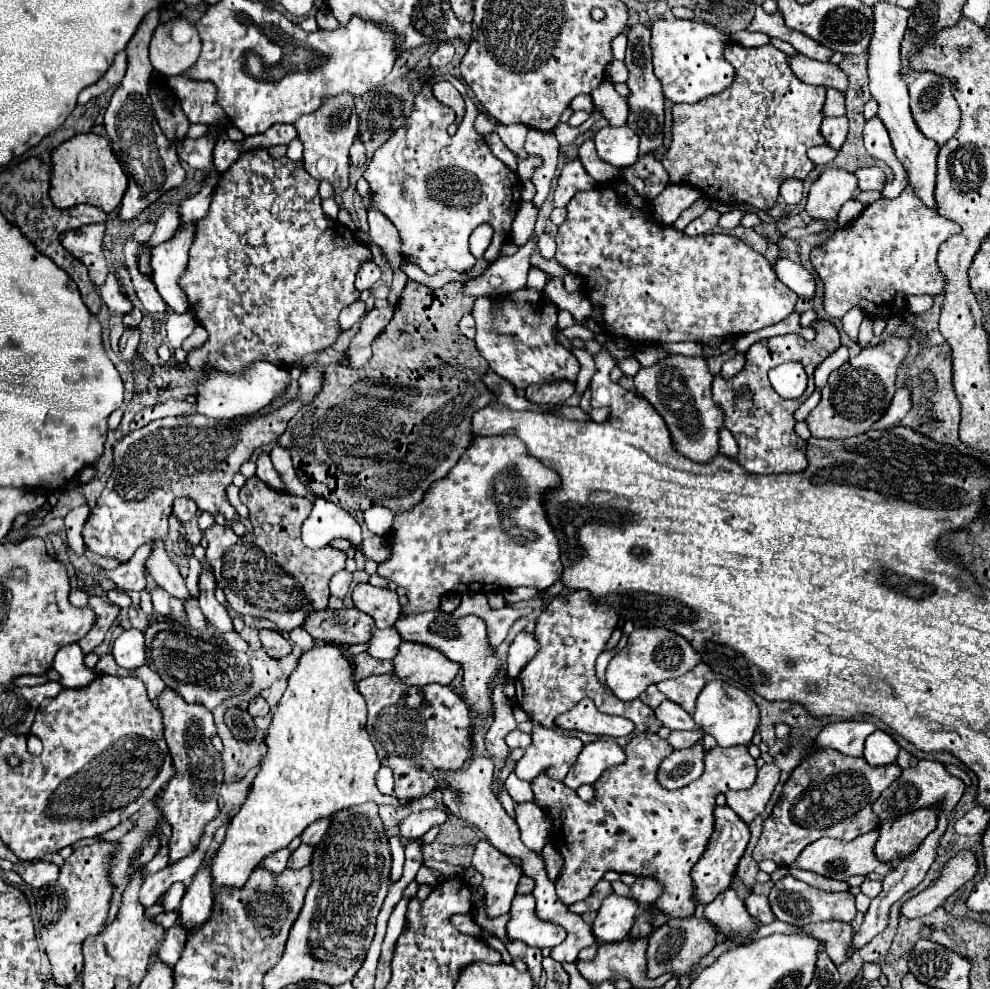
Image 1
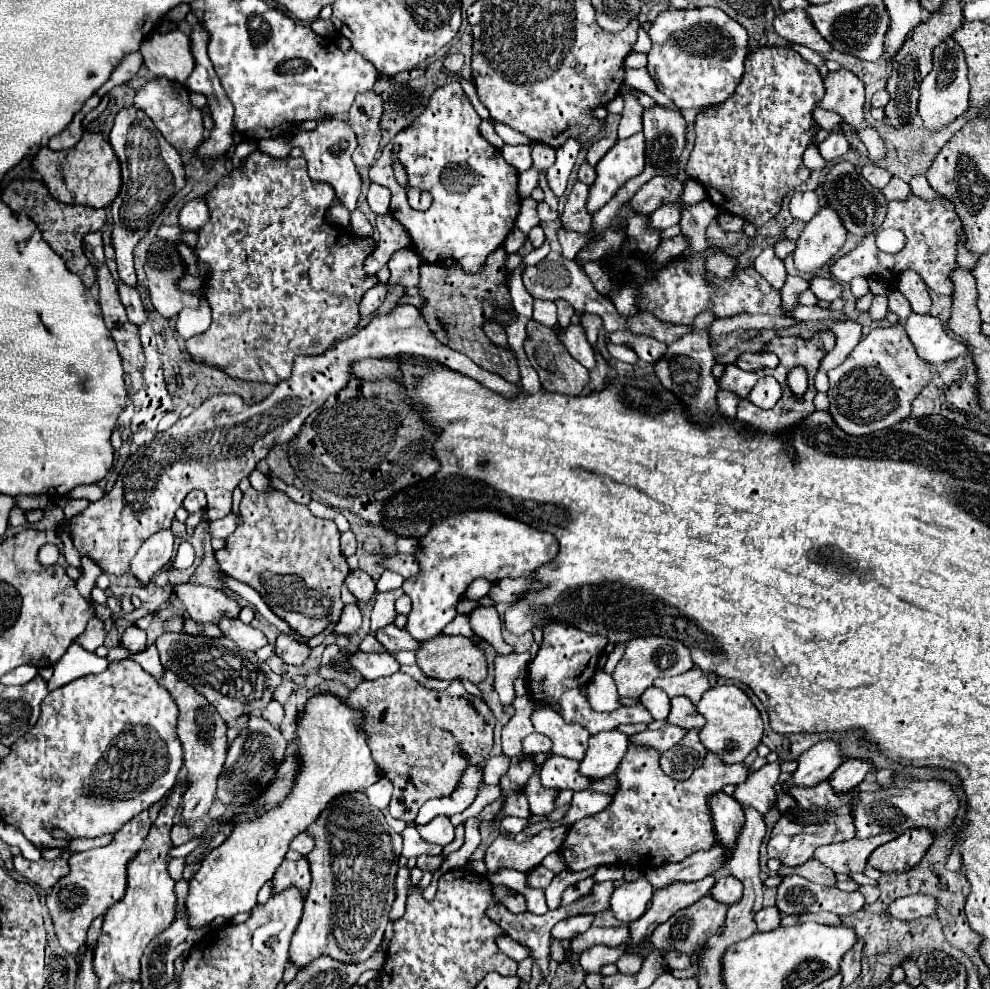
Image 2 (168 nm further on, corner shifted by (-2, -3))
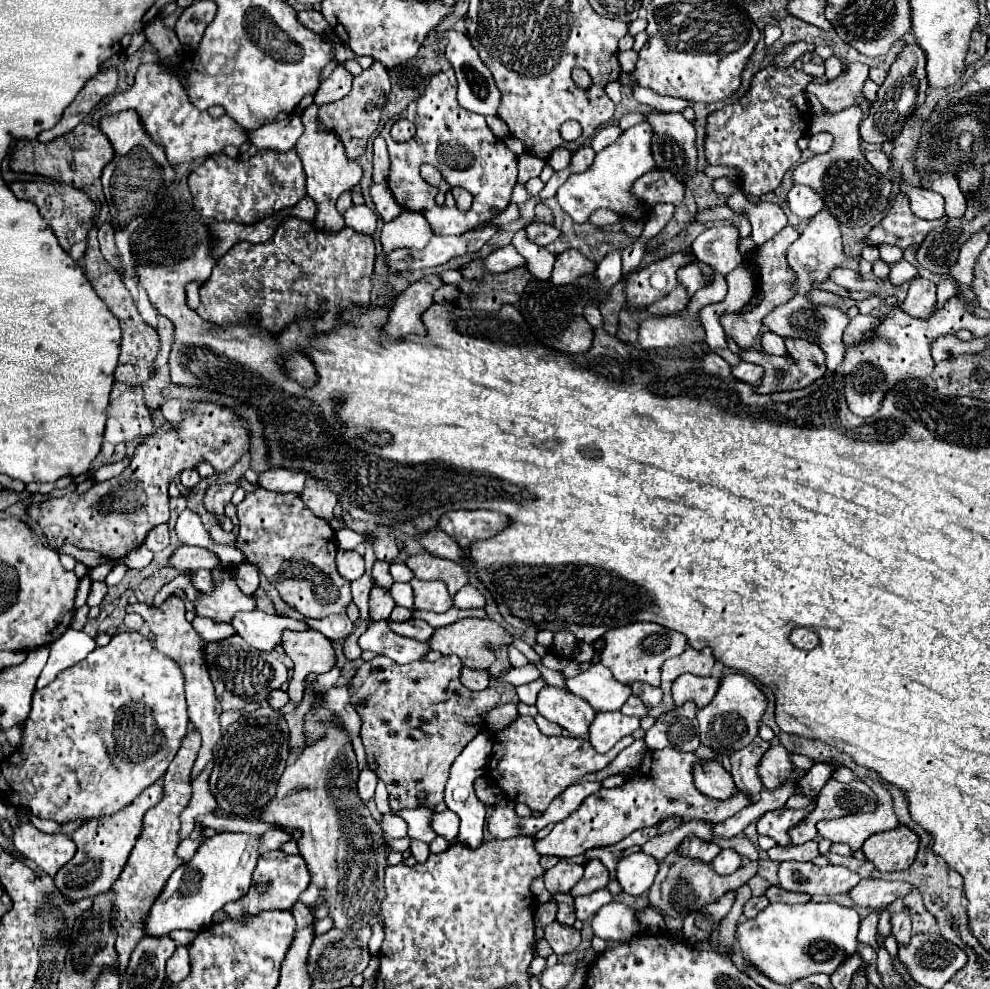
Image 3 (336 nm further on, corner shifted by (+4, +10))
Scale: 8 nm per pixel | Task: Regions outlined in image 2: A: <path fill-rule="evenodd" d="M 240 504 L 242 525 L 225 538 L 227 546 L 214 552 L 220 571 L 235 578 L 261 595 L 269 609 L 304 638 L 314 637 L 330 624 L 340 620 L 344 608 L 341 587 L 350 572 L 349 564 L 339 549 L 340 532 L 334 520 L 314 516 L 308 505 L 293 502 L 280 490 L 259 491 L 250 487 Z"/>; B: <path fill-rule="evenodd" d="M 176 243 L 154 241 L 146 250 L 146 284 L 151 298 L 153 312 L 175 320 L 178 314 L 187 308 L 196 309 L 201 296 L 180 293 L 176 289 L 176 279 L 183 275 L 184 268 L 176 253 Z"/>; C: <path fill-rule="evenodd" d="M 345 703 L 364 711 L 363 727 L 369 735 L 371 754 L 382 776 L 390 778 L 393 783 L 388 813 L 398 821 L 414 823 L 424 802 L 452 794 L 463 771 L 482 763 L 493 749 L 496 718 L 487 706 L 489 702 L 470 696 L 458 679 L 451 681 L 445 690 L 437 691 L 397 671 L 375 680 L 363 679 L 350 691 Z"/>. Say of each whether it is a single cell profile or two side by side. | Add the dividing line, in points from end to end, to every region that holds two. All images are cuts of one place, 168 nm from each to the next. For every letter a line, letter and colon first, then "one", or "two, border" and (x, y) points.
A: one
B: one
C: one

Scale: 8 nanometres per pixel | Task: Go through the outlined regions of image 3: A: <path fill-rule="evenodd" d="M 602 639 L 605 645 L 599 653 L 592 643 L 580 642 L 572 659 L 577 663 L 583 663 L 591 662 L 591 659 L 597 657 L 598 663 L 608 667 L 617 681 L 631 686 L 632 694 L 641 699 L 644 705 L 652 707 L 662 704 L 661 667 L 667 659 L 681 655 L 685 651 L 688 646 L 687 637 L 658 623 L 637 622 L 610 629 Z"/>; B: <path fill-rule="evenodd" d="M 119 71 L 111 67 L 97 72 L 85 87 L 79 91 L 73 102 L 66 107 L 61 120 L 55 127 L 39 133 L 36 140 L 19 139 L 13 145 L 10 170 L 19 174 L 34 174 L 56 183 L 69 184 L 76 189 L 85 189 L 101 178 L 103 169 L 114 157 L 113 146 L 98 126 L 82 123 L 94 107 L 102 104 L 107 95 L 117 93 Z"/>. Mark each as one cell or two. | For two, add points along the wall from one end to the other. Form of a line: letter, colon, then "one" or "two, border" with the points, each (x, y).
A: two, border (629, 685), (633, 682), (641, 681), (659, 687)
B: two, border (81, 123), (79, 122), (71, 130), (47, 142), (36, 140)

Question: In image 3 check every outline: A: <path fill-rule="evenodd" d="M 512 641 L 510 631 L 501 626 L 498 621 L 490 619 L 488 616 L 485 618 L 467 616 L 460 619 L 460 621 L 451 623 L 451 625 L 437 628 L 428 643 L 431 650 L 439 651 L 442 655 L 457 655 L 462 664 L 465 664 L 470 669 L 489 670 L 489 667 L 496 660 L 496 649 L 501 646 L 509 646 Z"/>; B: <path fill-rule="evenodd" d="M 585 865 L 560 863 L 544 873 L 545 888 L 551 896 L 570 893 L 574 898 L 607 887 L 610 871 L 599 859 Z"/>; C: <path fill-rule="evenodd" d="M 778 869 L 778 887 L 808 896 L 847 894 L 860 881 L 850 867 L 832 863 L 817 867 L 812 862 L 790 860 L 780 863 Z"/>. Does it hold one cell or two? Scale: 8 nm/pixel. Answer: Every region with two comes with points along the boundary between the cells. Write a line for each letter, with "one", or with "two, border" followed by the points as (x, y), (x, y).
A: one
B: two, border (584, 865), (582, 876), (570, 889), (570, 892)
C: one

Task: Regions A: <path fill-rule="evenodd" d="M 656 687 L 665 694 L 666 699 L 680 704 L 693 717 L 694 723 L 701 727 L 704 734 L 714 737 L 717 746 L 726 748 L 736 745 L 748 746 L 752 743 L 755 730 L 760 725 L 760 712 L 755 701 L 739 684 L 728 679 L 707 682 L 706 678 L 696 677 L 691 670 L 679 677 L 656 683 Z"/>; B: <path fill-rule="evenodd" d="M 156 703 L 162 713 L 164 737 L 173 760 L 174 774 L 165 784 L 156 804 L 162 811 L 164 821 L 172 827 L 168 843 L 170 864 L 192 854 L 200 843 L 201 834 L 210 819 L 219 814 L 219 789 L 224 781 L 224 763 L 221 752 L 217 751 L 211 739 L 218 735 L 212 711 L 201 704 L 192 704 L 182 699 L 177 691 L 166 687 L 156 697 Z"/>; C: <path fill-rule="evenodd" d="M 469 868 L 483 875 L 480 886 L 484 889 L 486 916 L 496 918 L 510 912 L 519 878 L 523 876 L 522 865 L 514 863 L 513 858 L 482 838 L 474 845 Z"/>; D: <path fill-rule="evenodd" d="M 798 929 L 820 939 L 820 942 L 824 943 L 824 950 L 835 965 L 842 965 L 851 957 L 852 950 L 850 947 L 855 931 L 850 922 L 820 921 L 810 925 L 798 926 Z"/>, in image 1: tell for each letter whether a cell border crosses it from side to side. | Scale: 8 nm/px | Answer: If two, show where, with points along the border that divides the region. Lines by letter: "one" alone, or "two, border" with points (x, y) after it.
A: two, border (706, 681), (695, 699), (692, 716)
B: one
C: one
D: one

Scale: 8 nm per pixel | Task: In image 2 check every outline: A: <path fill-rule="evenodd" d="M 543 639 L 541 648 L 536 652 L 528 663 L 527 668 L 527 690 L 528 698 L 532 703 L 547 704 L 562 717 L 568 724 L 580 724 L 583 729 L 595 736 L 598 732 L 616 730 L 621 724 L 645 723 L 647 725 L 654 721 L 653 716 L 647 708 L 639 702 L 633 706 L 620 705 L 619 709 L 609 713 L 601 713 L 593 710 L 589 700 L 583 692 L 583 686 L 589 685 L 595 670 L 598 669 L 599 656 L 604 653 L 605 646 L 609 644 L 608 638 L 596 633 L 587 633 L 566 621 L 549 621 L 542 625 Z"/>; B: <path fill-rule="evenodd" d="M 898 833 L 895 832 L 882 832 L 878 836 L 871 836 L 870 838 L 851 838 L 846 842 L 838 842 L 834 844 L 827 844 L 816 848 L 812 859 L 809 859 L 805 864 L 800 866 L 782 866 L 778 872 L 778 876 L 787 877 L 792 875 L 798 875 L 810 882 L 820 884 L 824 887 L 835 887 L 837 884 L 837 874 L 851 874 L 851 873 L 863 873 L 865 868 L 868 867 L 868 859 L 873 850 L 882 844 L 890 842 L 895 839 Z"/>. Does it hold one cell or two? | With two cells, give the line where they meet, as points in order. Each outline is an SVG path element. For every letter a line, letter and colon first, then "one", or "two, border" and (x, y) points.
A: one
B: two, border (812, 859), (814, 858), (836, 874)

